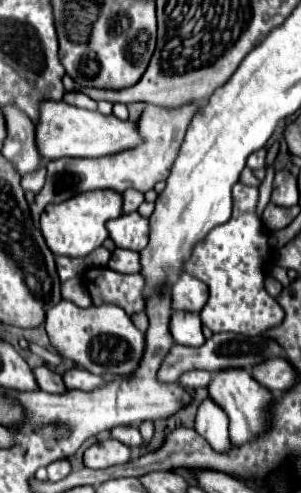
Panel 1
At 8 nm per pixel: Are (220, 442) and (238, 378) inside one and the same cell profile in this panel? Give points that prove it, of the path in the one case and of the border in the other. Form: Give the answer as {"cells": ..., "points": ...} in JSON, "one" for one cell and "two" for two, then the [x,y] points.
{"cells":"two","points":[[208,396],[215,403],[218,403],[222,410],[225,410],[226,416],[229,418],[228,430],[232,444]]}

